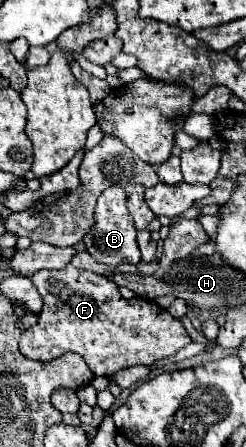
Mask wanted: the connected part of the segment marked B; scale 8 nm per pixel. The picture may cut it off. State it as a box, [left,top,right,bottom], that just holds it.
[82,186,140,266]

